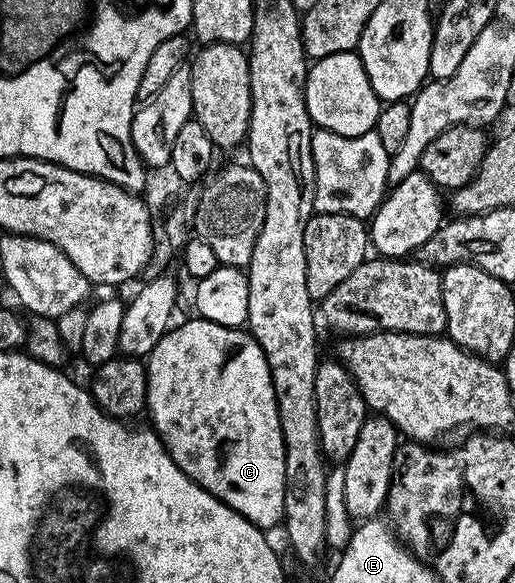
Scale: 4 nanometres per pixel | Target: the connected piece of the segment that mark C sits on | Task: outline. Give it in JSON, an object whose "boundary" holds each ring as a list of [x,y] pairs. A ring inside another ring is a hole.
{"boundary":[[[194,319],[195,321],[187,321],[183,326],[172,327],[168,329],[165,336],[159,340],[157,347],[153,347],[153,351],[145,359],[147,367],[147,408],[145,410],[146,416],[151,416],[149,420],[150,428],[155,430],[155,434],[161,439],[161,443],[167,449],[167,454],[173,459],[173,463],[177,463],[177,467],[181,467],[181,471],[189,479],[193,479],[200,487],[205,491],[209,491],[215,496],[218,501],[223,501],[232,509],[242,515],[247,521],[252,521],[254,525],[259,526],[264,531],[270,531],[274,525],[278,526],[283,519],[283,508],[285,507],[285,439],[281,435],[281,419],[277,415],[277,403],[275,402],[275,392],[273,391],[273,383],[271,382],[271,376],[269,375],[269,367],[265,363],[265,355],[261,351],[261,347],[255,341],[255,338],[251,336],[250,332],[243,327],[232,327],[230,324],[222,321],[207,321],[204,323],[202,320]]]}

